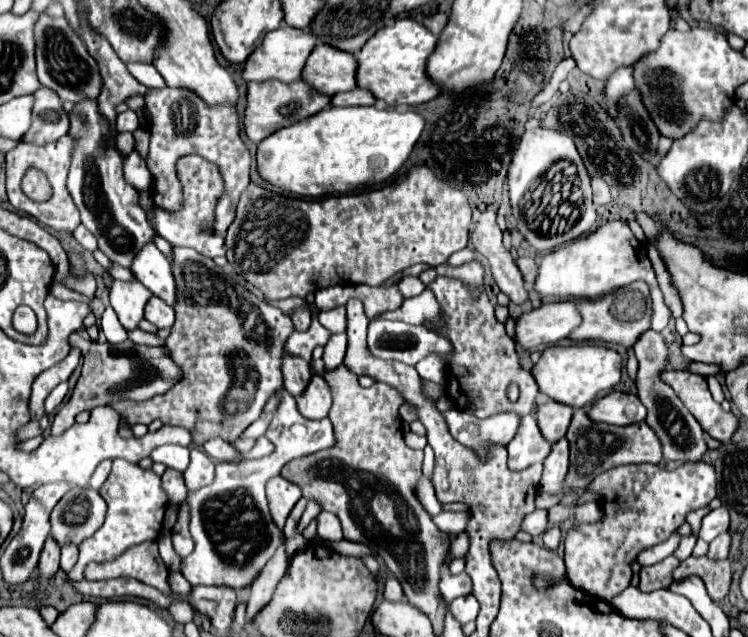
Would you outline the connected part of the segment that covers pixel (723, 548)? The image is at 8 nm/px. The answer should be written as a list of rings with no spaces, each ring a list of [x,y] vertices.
[[[729,532],[717,536],[717,540],[713,540],[713,542],[709,544],[707,558],[711,558],[711,560],[725,560],[727,554],[729,554],[729,544],[731,544],[731,536],[729,536]]]

